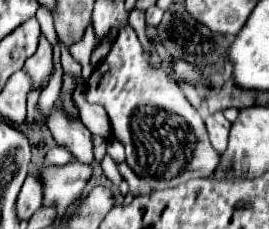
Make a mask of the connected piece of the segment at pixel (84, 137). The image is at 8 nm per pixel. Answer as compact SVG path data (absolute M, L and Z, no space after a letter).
M64 72L64 76L62 76L62 90L60 90L62 108L52 106L52 110L44 118L44 124L52 132L54 140L60 146L66 146L76 156L76 160L92 164L94 152L92 152L90 130L86 130L86 126L78 118L76 104L72 100L74 88L76 88L76 78L72 74Z

